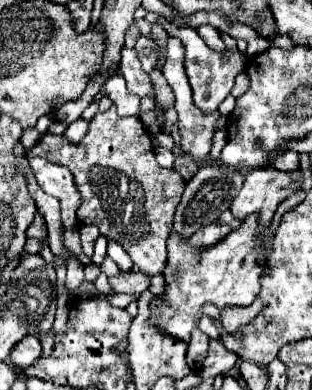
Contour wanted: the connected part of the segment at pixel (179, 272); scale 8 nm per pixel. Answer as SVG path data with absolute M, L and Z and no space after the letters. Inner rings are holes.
M247 216L241 226L237 226L229 236L225 236L223 240L219 240L213 246L207 248L191 248L187 238L183 240L183 236L179 236L177 232L171 230L169 238L167 238L167 248L169 248L169 258L167 258L167 266L163 270L163 276L167 280L167 292L163 296L159 296L153 304L151 304L151 324L163 328L167 334L189 342L191 330L197 326L199 318L203 316L201 308L205 302L215 304L219 310L223 310L225 306L251 306L255 296L259 294L259 278L267 274L269 268L269 254L273 250L273 230L269 228L261 228L257 222L257 216Z

